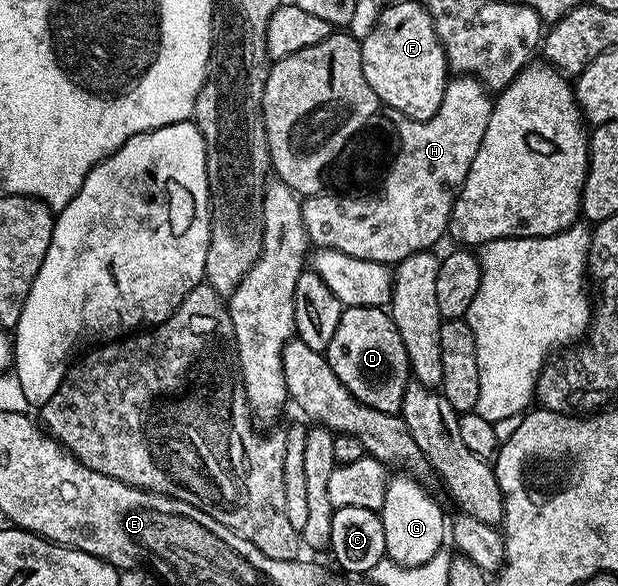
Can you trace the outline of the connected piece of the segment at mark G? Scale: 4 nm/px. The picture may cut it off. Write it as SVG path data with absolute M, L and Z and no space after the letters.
M396 472L389 477L388 487L384 490L384 506L379 510L382 524L385 526L385 555L399 566L417 566L426 564L446 542L446 518L444 510L419 486L417 479L408 472Z

